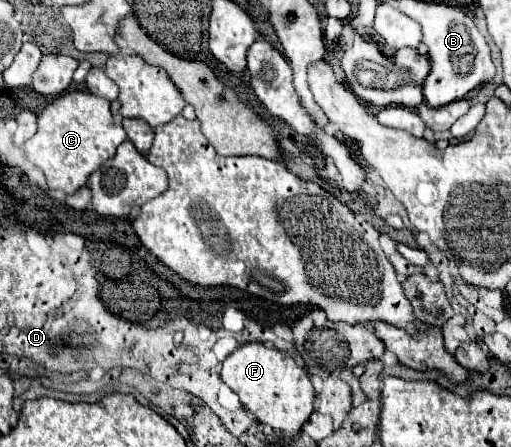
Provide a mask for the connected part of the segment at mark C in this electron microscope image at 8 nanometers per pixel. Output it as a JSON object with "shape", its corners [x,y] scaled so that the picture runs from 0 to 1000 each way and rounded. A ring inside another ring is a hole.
{"shape":[[[131,206],[76,255],[76,291],[49,318],[45,336],[49,349],[84,380],[100,425],[147,434],[155,421],[170,416],[174,394],[198,367],[225,349],[229,327],[245,309],[241,282],[221,268],[213,224],[166,206]]]}

